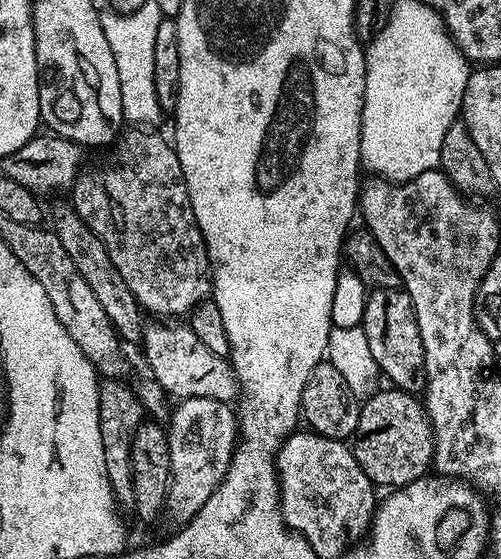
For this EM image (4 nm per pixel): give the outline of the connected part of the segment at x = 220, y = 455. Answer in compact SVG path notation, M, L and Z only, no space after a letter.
M186 397L166 421L168 435L168 486L163 508L176 523L187 523L210 495L228 467L228 458L234 448L234 433L228 430L228 408L223 401L209 397Z

